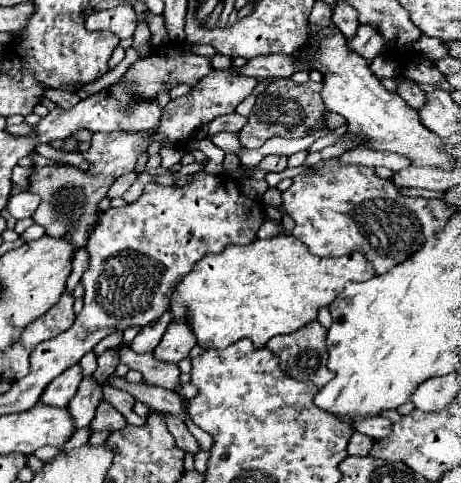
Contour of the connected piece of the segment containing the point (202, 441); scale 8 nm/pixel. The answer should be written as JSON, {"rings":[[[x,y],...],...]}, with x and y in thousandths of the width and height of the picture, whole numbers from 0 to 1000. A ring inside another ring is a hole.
{"rings":[[[406,865],[406,886],[414,890],[414,899],[427,907],[427,915],[432,915],[432,923],[436,923],[436,932],[458,932],[458,919],[462,919],[462,911],[458,911],[458,903],[449,899],[449,894],[440,894],[432,882],[423,882],[419,874],[414,874],[414,865]]]}

